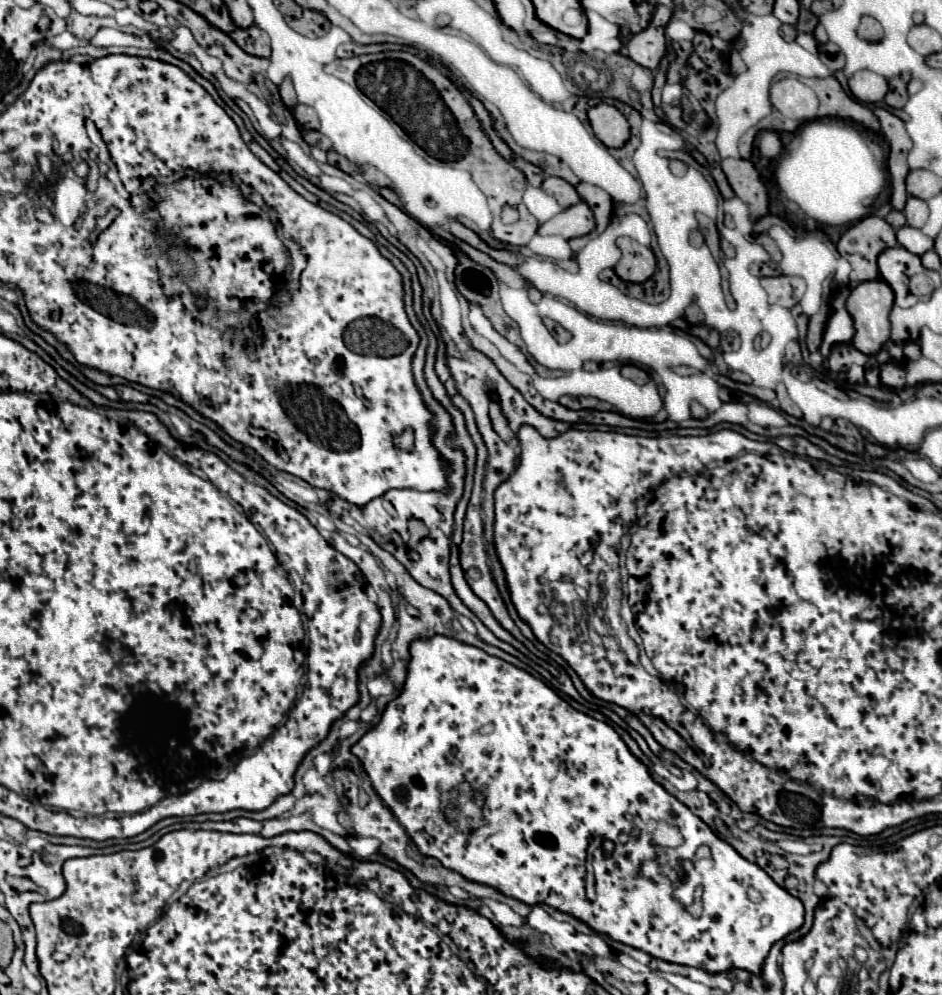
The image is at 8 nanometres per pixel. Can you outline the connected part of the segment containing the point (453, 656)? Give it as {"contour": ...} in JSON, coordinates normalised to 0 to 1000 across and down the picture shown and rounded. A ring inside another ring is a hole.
{"contour":[[[462,638],[458,642],[443,642],[436,648],[436,664],[434,664],[434,676],[432,676],[432,684],[430,690],[426,694],[426,698],[421,703],[417,703],[411,713],[407,715],[404,725],[392,733],[385,743],[375,749],[375,759],[379,759],[398,791],[398,795],[402,797],[402,801],[407,803],[407,807],[417,815],[417,819],[424,823],[424,827],[430,831],[430,835],[434,837],[434,841],[441,845],[441,849],[447,853],[449,859],[455,861],[464,861],[475,873],[481,873],[485,877],[489,877],[494,883],[498,885],[506,885],[513,889],[521,889],[528,895],[532,895],[534,899],[540,899],[545,904],[551,904],[559,910],[570,910],[570,908],[579,908],[583,912],[589,912],[598,918],[604,918],[617,926],[621,926],[627,934],[632,934],[634,938],[642,938],[653,946],[659,946],[663,950],[670,950],[674,954],[680,954],[693,962],[712,966],[712,968],[723,968],[723,970],[734,970],[734,972],[748,972],[748,976],[753,978],[765,978],[778,972],[797,976],[801,980],[806,980],[808,970],[818,954],[818,950],[827,944],[831,944],[833,940],[846,936],[852,930],[852,910],[850,906],[846,906],[846,902],[838,899],[831,891],[827,891],[806,869],[789,863],[776,849],[768,847],[761,843],[761,839],[757,839],[757,835],[740,821],[736,819],[727,809],[723,809],[714,799],[710,799],[700,787],[695,787],[687,775],[687,771],[670,759],[670,755],[666,753],[666,749],[659,745],[659,741],[640,725],[627,723],[615,715],[610,715],[608,711],[604,711],[589,694],[585,694],[579,686],[574,686],[572,682],[564,680],[562,676],[557,676],[555,672],[545,670],[542,666],[521,660],[515,654],[487,646],[485,642],[479,640],[468,640]],[[496,785],[502,795],[513,797],[515,801],[515,809],[513,809],[513,823],[517,825],[513,831],[504,833],[502,837],[485,837],[485,833],[481,829],[477,829],[477,825],[470,821],[468,817],[468,797],[477,795],[479,791],[487,789]],[[697,825],[708,825],[708,827],[717,827],[723,835],[723,839],[727,841],[727,847],[721,853],[710,853],[708,855],[708,869],[700,869],[702,873],[697,875],[697,879],[693,879],[693,859],[691,859],[691,849],[687,847],[689,843],[689,835],[695,833]],[[661,833],[678,833],[680,837],[674,841],[674,847],[657,847],[657,837],[661,837]],[[634,839],[642,839],[642,843],[653,845],[653,857],[646,863],[640,863],[638,853],[634,853],[630,857],[630,873],[632,873],[632,887],[634,887],[634,906],[625,906],[621,902],[621,881],[623,881],[623,873],[621,873],[621,865],[623,865],[623,851],[627,847],[630,841]],[[742,849],[751,849],[755,853],[755,859],[751,863],[740,863],[738,855]],[[793,891],[801,891],[808,895],[810,906],[799,908],[793,902]],[[740,893],[744,893],[744,918],[738,922],[734,918],[734,910],[738,908],[738,897]]]}

